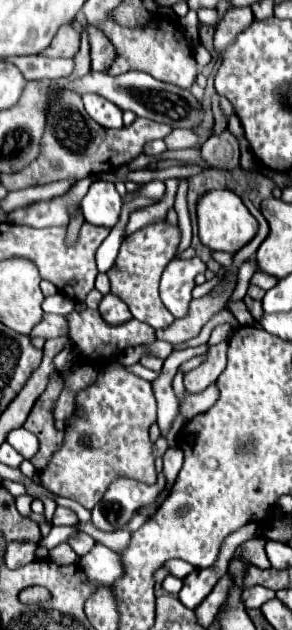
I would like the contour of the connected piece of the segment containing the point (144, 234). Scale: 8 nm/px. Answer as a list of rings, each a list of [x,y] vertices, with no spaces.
[[[157,222],[147,228],[141,228],[123,240],[115,264],[107,270],[107,276],[111,280],[111,294],[115,294],[123,302],[127,302],[133,318],[147,322],[155,330],[167,328],[173,320],[171,312],[161,304],[159,278],[165,270],[165,264],[169,264],[169,260],[175,258],[179,240],[181,240],[179,228],[167,226],[165,222]]]

